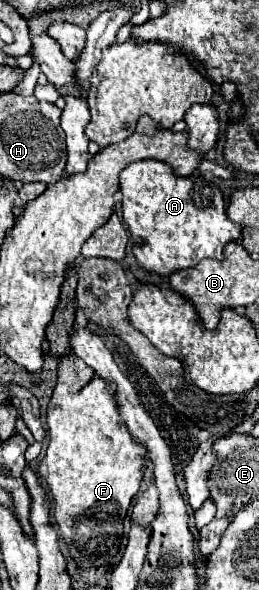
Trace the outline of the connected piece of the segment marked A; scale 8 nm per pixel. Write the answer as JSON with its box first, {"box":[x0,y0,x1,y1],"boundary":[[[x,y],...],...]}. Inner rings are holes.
{"box":[120,160,240,276],"boundary":[[[138,160],[120,174],[122,220],[132,236],[132,252],[142,268],[160,276],[192,268],[212,258],[222,260],[226,242],[240,240],[240,226],[226,216],[222,192],[204,176],[178,176],[160,160]]]}

